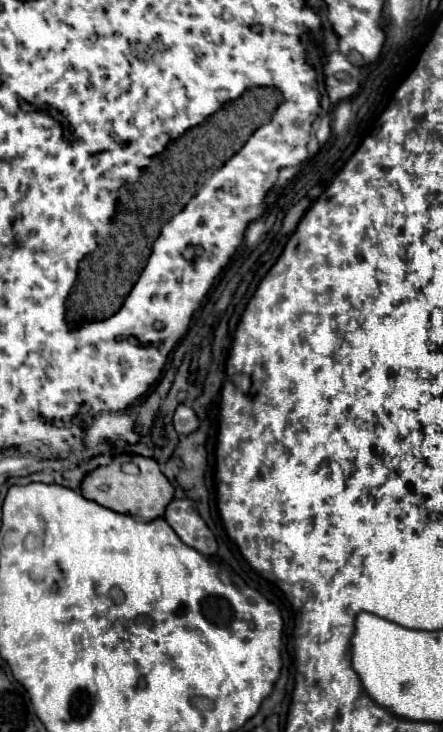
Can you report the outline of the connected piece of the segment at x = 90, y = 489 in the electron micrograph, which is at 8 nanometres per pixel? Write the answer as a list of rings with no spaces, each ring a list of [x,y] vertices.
[[[120,455],[114,459],[114,463],[110,463],[108,467],[98,467],[94,469],[84,481],[82,481],[82,493],[86,499],[108,507],[116,513],[124,513],[130,515],[138,521],[152,521],[164,515],[164,509],[168,507],[168,503],[174,497],[174,487],[170,485],[170,481],[166,479],[166,475],[158,469],[158,463],[148,459],[148,457],[132,457],[130,461],[136,463],[140,467],[138,475],[128,475],[124,471],[120,471],[120,463],[126,463],[128,455]]]

